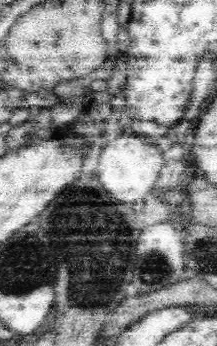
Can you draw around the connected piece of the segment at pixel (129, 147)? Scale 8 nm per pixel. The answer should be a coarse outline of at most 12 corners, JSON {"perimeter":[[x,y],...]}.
{"perimeter":[[125,133],[103,145],[95,174],[132,207],[157,184],[163,153]]}

